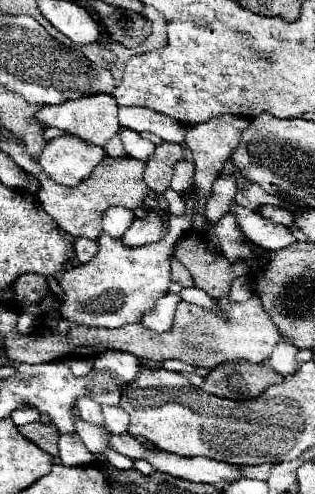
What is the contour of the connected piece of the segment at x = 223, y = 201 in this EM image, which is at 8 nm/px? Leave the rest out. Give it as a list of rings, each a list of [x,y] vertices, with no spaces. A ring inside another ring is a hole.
[[[220,174],[212,186],[212,194],[206,204],[206,218],[210,222],[220,220],[220,216],[228,214],[230,206],[234,204],[234,196],[238,192],[236,178],[232,174]]]

